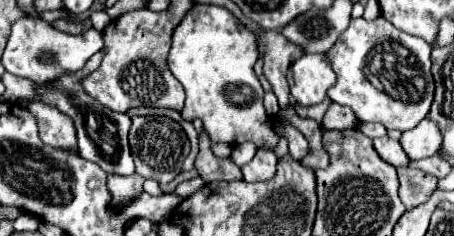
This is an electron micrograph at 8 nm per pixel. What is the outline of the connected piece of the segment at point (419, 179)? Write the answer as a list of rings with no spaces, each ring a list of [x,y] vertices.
[[[399,167],[399,197],[407,209],[417,207],[425,203],[431,193],[437,189],[437,177],[421,171],[421,169],[411,169],[411,167]]]

